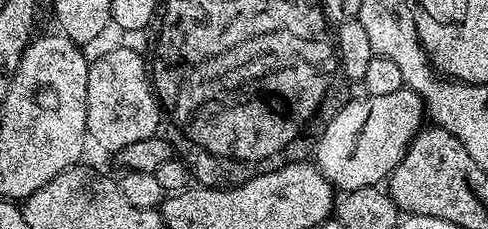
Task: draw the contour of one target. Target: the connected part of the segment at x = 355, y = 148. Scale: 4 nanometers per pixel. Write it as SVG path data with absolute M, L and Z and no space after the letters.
M405 86L401 90L393 90L393 94L364 95L362 99L348 99L339 113L325 126L318 144L313 148L315 167L340 193L382 185L399 165L411 140L425 124L423 100L412 88Z

